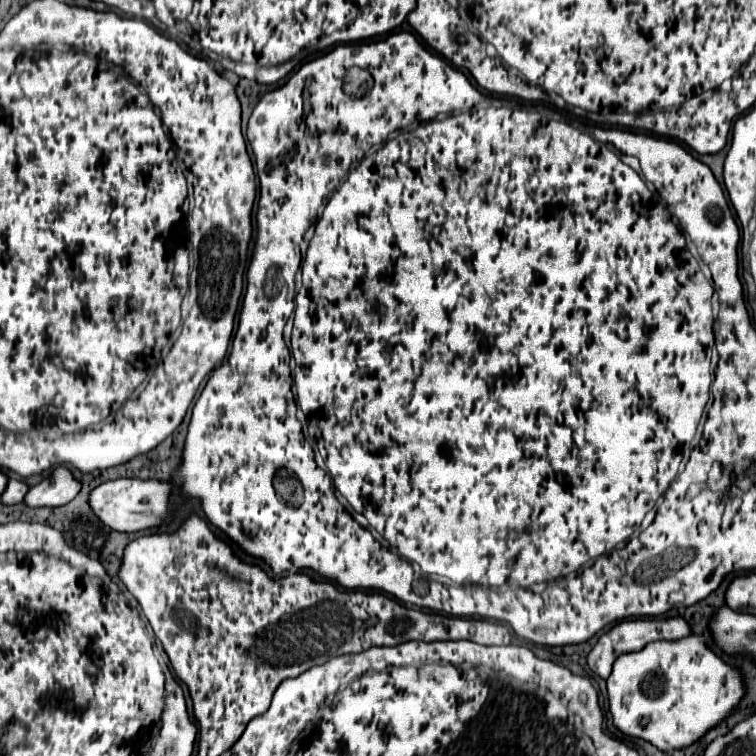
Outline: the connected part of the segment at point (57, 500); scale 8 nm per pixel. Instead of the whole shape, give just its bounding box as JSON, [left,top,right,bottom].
[24,465,80,507]

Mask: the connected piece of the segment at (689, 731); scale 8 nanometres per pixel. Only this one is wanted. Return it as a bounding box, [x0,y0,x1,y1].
[606,633,746,751]

